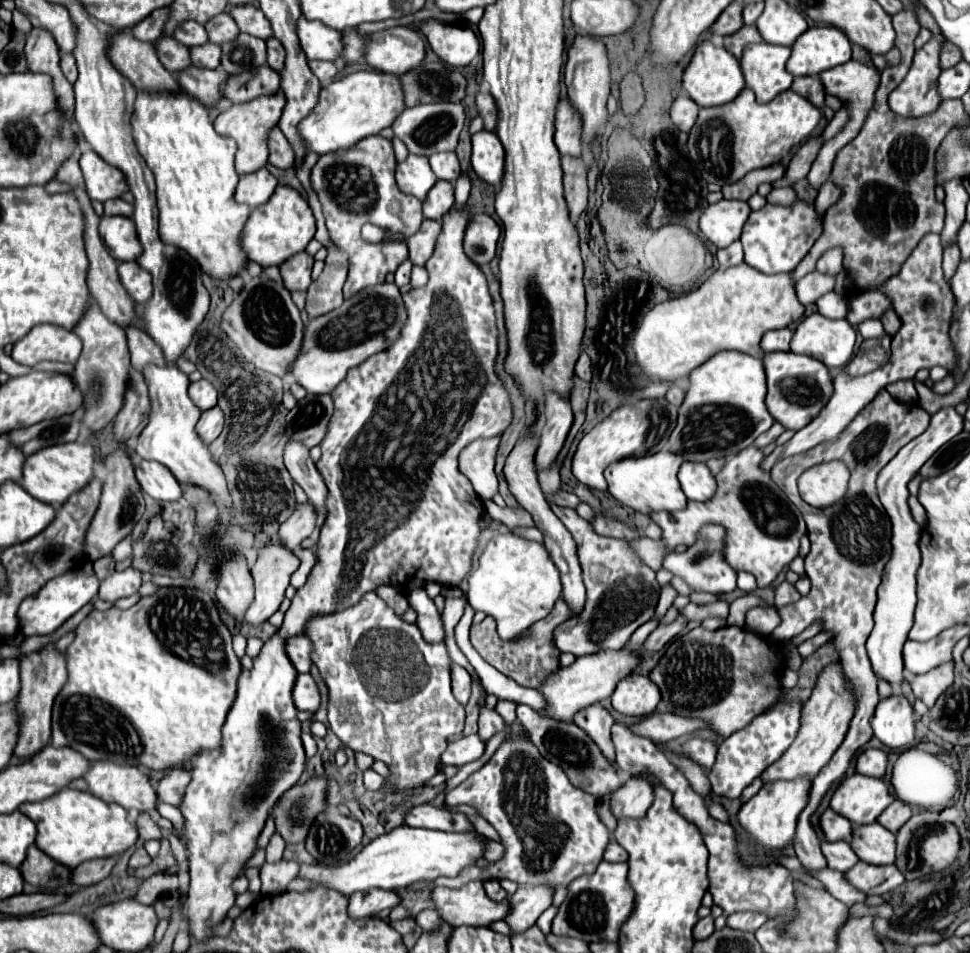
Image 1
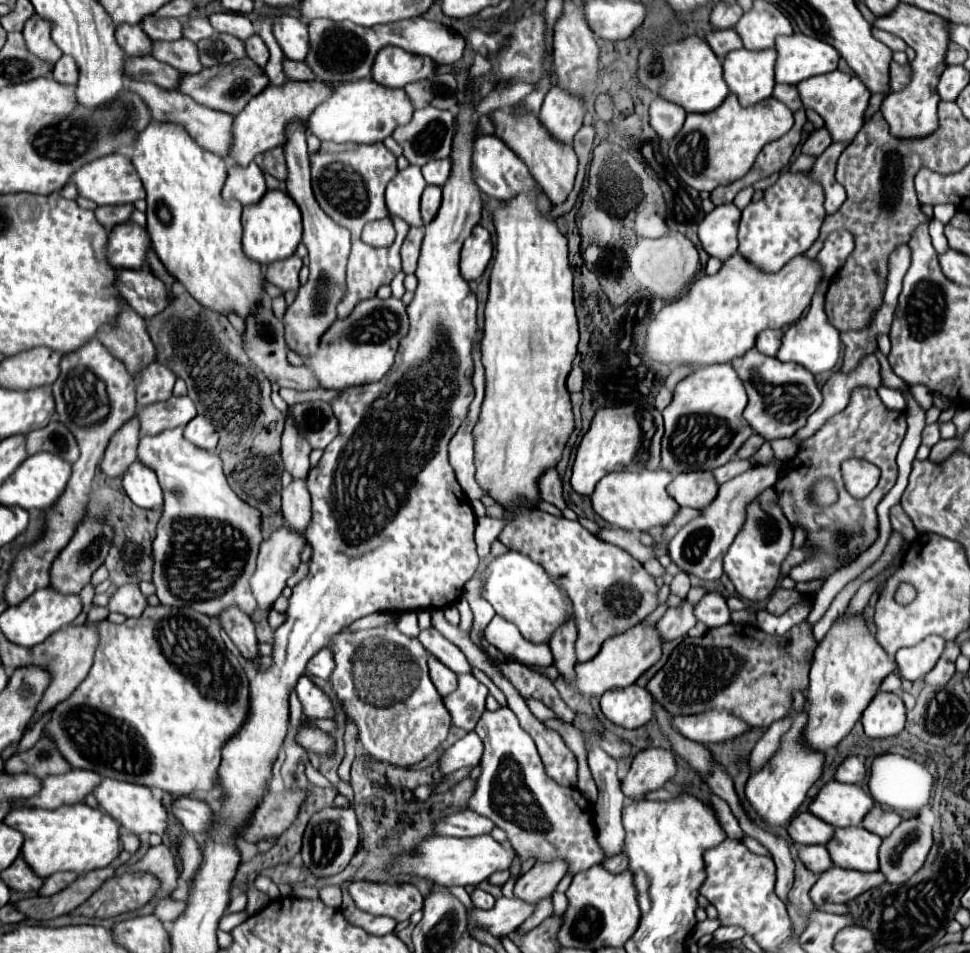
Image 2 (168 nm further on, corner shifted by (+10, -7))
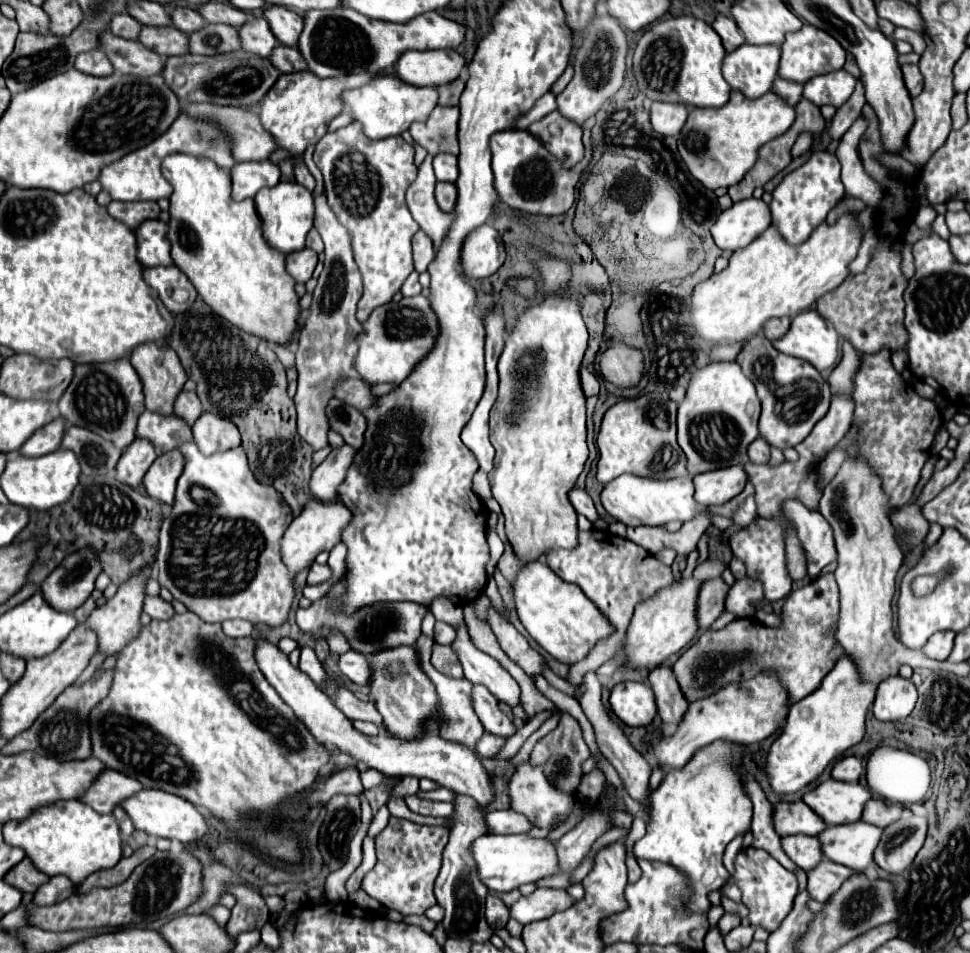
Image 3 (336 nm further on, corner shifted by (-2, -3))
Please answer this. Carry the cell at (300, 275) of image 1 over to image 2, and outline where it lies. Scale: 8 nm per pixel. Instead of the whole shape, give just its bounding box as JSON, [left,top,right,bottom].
[266,255,302,293]

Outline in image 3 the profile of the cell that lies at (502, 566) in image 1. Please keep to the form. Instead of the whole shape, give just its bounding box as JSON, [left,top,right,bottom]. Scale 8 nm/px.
[514,561,614,665]

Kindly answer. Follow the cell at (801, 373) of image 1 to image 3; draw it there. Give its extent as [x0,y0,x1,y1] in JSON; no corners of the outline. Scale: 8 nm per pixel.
[736,335,832,449]

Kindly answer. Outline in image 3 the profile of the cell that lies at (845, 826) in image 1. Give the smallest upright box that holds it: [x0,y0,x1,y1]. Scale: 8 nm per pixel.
[772,801,826,837]

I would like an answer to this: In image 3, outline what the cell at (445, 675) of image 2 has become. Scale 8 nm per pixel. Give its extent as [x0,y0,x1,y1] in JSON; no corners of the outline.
[432,643,462,679]

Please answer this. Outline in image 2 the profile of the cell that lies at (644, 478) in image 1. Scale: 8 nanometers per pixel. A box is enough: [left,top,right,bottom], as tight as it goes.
[590,469,680,531]

